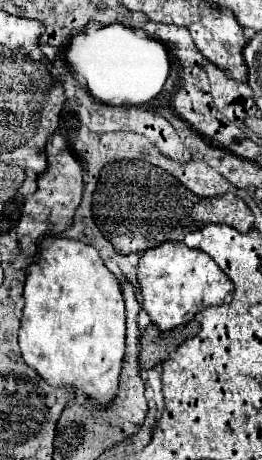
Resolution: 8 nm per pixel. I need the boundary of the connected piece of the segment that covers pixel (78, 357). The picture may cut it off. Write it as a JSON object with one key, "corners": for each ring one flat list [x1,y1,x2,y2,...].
{"corners":[[45,236,41,240,39,260,27,268,25,306,19,330,19,350,27,366,37,370,49,386,81,390,99,408,107,408,117,396,119,372,125,354,125,302,113,272,103,264,99,252,71,238]]}

